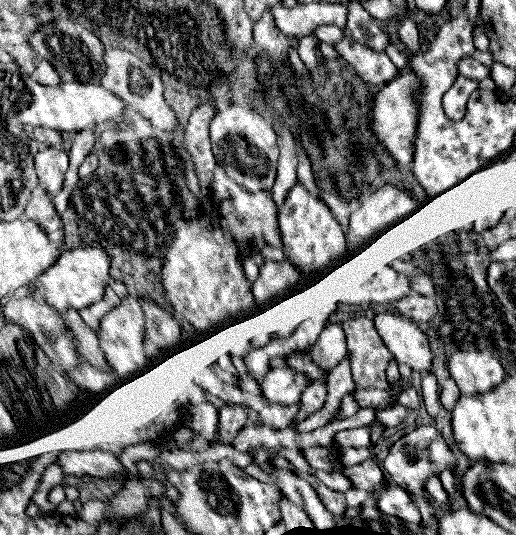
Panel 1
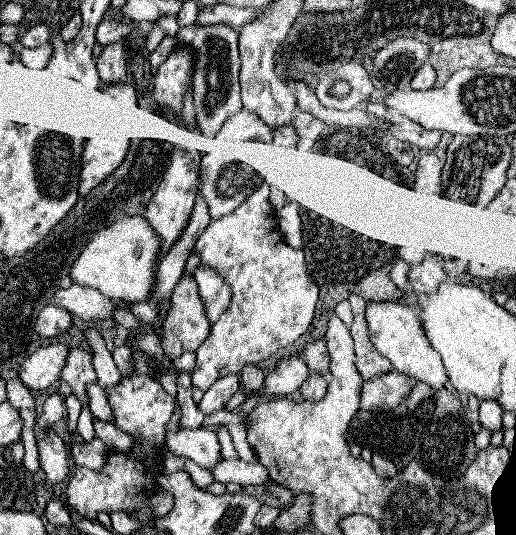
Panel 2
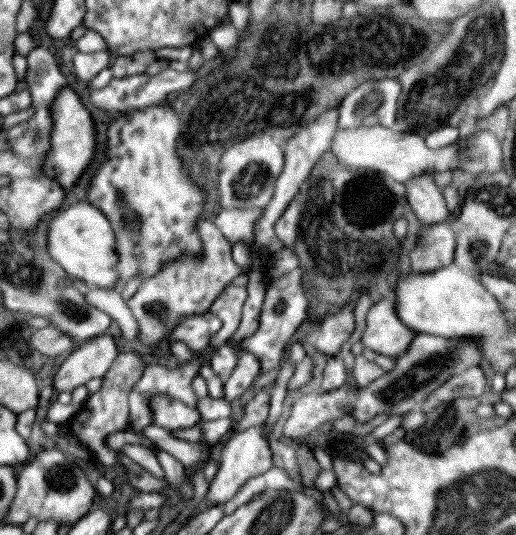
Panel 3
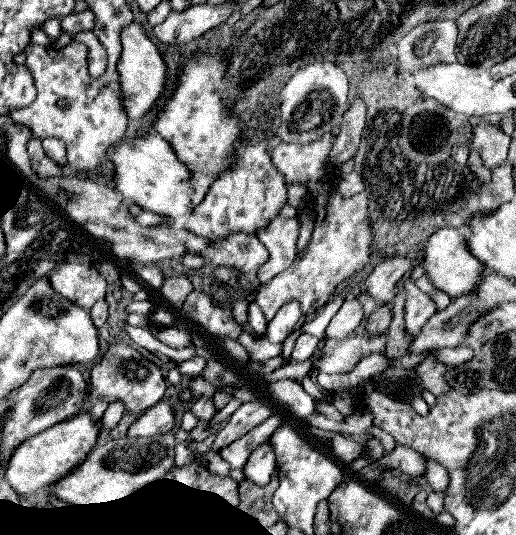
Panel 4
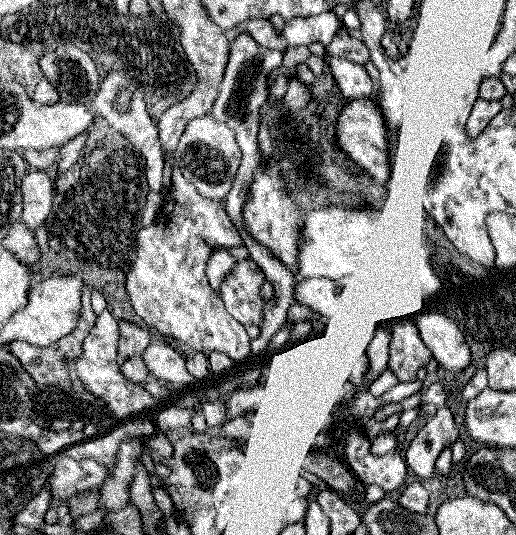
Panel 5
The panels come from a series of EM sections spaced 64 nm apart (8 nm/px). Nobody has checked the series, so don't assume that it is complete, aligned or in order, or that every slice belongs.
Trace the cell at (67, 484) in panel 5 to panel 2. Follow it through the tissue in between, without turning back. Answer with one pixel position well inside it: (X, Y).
(366, 534)

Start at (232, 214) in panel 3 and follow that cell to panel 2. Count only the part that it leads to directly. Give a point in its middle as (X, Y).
(273, 305)

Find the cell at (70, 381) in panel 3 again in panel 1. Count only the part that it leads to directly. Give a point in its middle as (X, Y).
(405, 340)

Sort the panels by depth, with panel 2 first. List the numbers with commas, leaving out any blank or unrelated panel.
2, 5, 1, 4, 3

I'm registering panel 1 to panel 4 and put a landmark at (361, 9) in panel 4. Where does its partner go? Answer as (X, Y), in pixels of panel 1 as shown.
(203, 49)

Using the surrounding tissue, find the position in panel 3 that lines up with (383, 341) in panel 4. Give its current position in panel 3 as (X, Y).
(336, 403)

